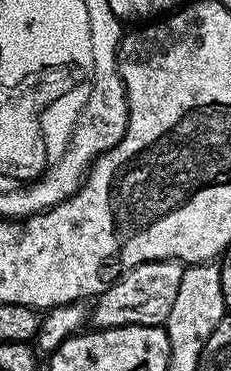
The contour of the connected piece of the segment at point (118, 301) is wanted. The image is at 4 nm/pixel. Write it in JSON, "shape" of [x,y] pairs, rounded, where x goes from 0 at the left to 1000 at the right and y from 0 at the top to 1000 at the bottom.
{"shape":[[[623,704],[528,736],[485,768],[420,792],[394,822],[394,865],[420,887],[494,887],[554,876],[710,879],[723,849],[740,849],[740,825],[775,784],[775,760],[792,755],[801,714],[775,704]]]}

